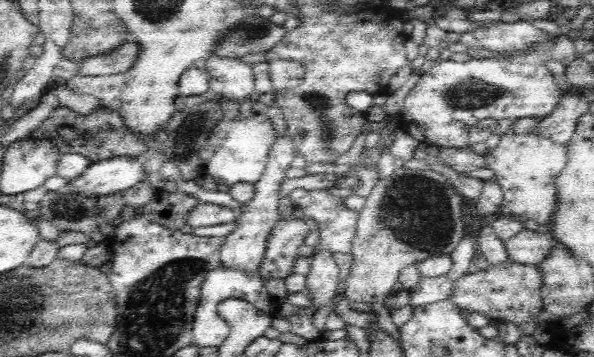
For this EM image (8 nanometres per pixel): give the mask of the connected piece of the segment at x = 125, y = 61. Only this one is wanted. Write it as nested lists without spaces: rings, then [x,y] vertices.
[[[129,33],[128,37],[128,41],[115,52],[89,57],[81,61],[79,69],[82,75],[104,76],[128,71],[138,55],[138,44],[134,42],[134,36]]]

